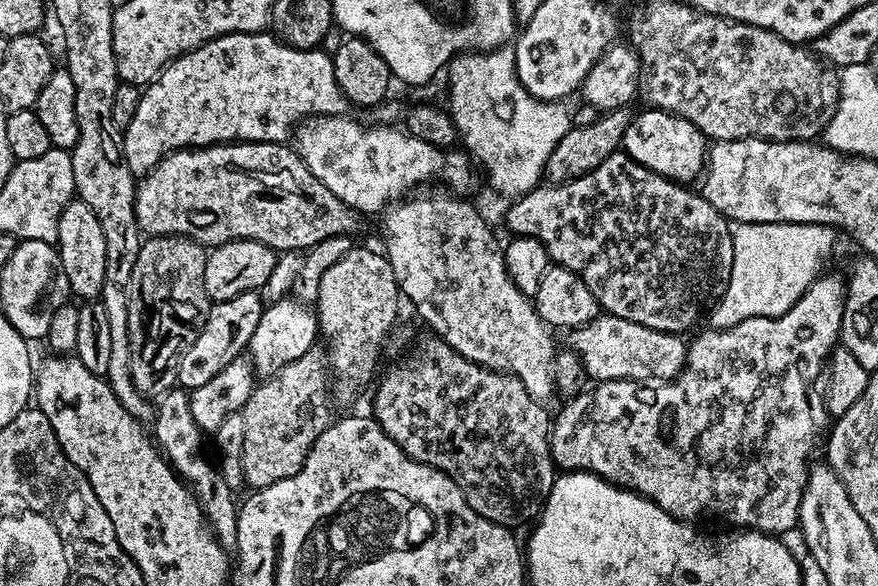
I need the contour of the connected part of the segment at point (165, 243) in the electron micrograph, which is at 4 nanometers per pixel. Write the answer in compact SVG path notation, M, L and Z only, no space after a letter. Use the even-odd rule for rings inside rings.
M187 236L147 237L139 248L138 259L131 274L128 292L127 328L131 340L131 378L135 388L144 396L158 398L178 382L177 368L184 351L197 338L198 329L205 324L212 301L205 290L205 258L207 249ZM150 307L148 332L142 331L141 321L146 319Z

